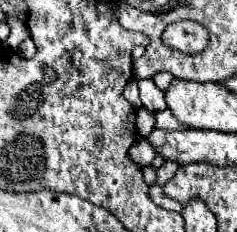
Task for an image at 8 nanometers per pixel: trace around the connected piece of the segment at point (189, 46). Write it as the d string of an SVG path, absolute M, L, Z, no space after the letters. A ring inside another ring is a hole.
M184 20L184 22L170 24L170 26L166 28L164 40L166 40L168 46L178 48L180 52L194 54L194 52L200 52L200 50L206 48L208 32L206 32L198 22Z

